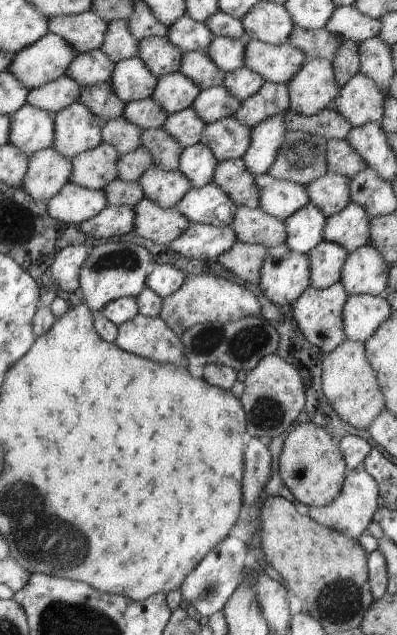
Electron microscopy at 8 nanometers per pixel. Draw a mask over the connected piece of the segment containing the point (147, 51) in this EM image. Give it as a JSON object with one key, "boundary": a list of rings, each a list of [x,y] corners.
{"boundary":[[[149,37],[139,41],[137,57],[159,78],[179,71],[183,53],[166,37]]]}

